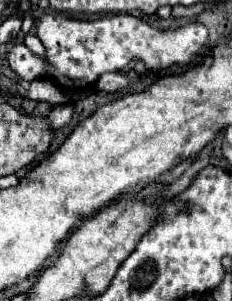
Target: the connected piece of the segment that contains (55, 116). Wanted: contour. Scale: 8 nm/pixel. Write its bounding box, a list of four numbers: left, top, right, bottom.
[47,105,73,129]

